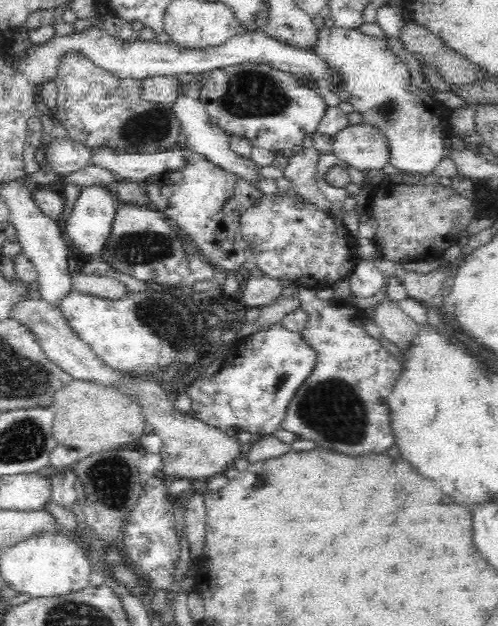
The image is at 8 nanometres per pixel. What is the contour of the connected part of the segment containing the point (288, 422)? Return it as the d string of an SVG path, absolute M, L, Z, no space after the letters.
M296 285L296 288L301 299L301 309L309 315L308 327L300 334L314 347L317 366L290 400L286 416L280 424L281 428L293 432L296 439L312 441L316 447L347 455L364 452L386 453L395 445L388 396L394 390L398 378L405 372L404 364L398 362L396 356L364 330L366 313L357 308L340 308L334 305L332 300L321 300L316 296L317 290L306 285Z

